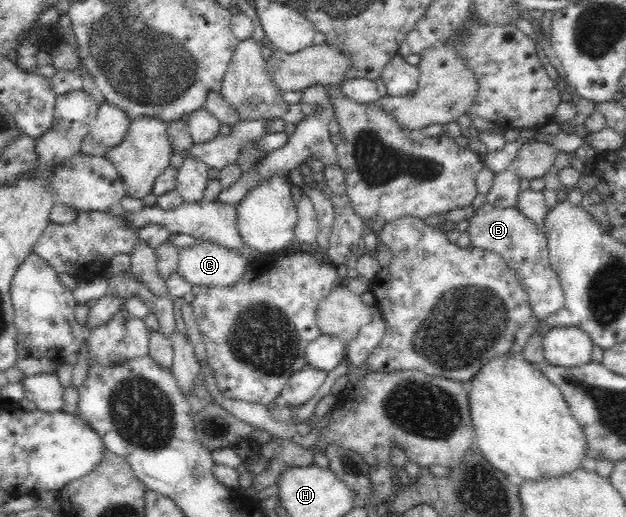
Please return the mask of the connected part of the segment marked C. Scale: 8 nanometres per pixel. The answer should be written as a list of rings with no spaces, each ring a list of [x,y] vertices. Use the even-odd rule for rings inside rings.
[[[199,240],[194,246],[180,249],[178,257],[179,275],[194,286],[231,287],[243,279],[249,261],[238,251],[211,242]]]

